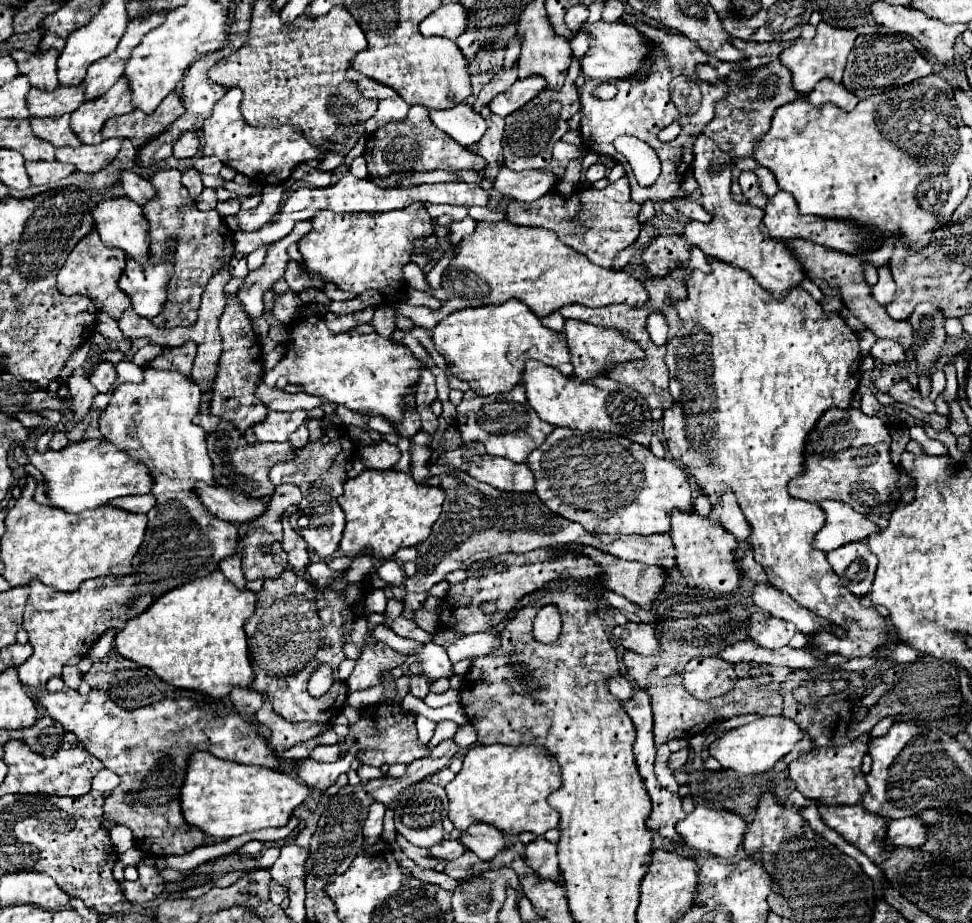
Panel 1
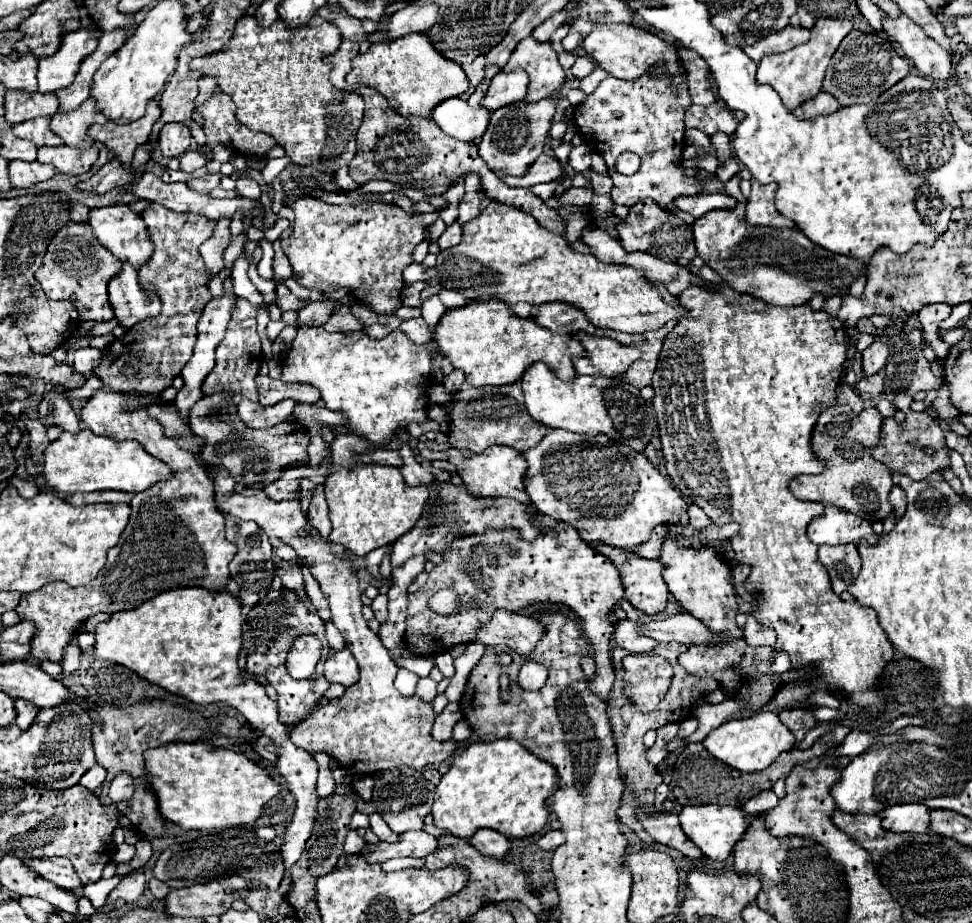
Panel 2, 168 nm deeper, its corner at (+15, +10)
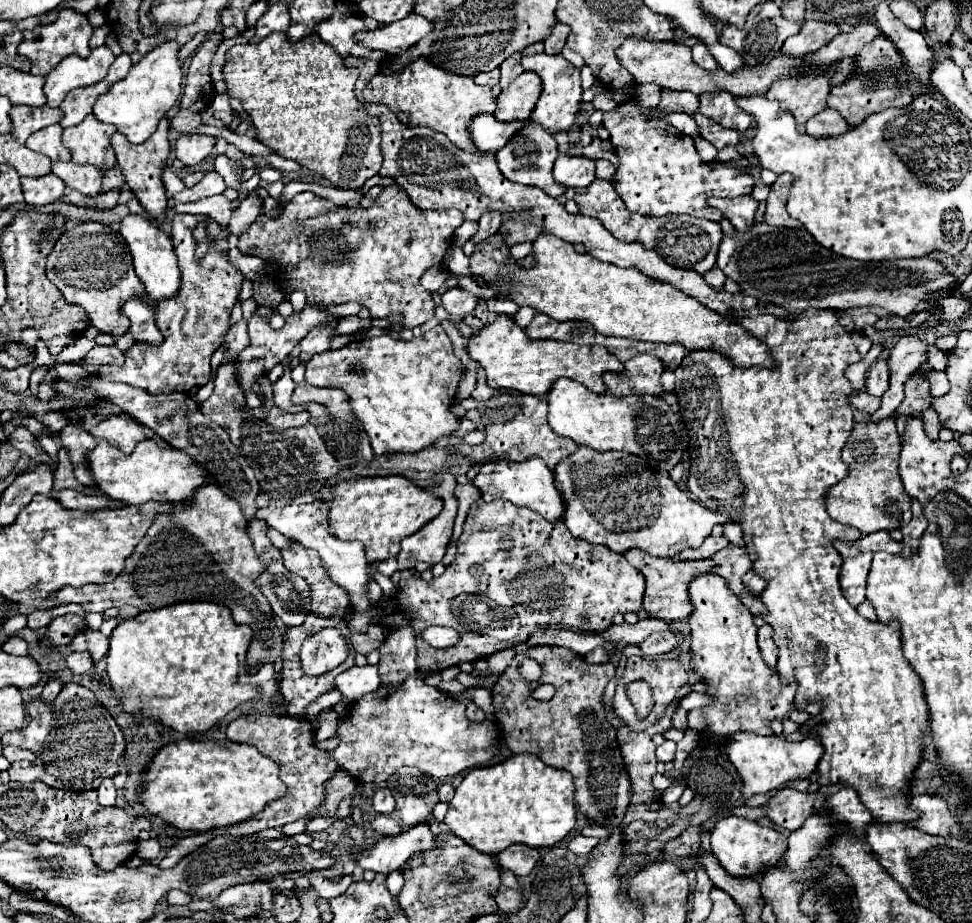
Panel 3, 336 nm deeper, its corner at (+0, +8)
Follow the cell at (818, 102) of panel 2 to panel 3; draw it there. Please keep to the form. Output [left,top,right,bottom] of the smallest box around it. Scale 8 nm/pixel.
[807,109,849,139]

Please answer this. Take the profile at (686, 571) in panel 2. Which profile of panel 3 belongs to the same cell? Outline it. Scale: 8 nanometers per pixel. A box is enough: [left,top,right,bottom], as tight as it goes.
[687,573,795,737]

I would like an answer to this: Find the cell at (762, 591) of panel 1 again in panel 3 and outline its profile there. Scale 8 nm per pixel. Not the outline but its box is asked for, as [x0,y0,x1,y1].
[743,570,767,595]

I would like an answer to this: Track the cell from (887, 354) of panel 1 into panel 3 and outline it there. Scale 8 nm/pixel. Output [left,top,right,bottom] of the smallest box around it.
[867,361,889,397]

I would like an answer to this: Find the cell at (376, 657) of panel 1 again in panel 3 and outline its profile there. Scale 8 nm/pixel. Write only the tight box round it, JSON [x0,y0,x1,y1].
[335,665,379,703]

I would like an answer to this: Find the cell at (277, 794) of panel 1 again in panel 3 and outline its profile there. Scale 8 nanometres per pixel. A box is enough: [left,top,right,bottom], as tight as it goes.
[139,739,287,831]

